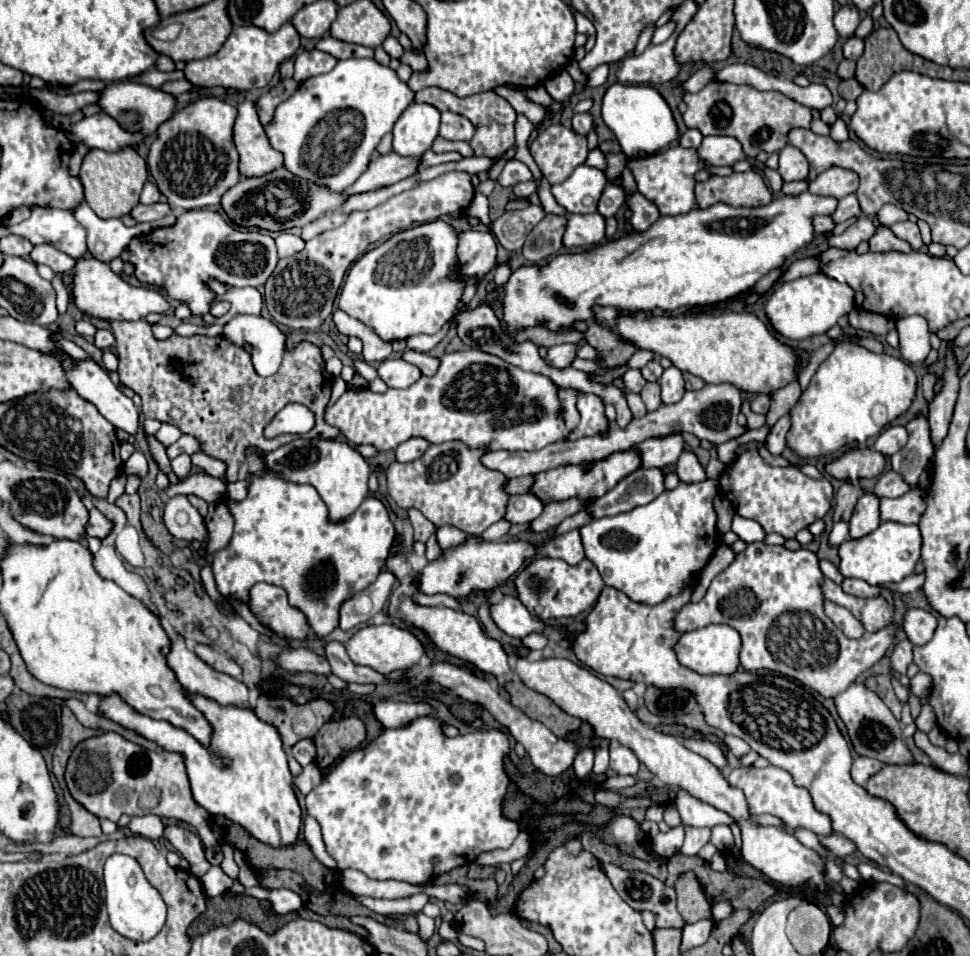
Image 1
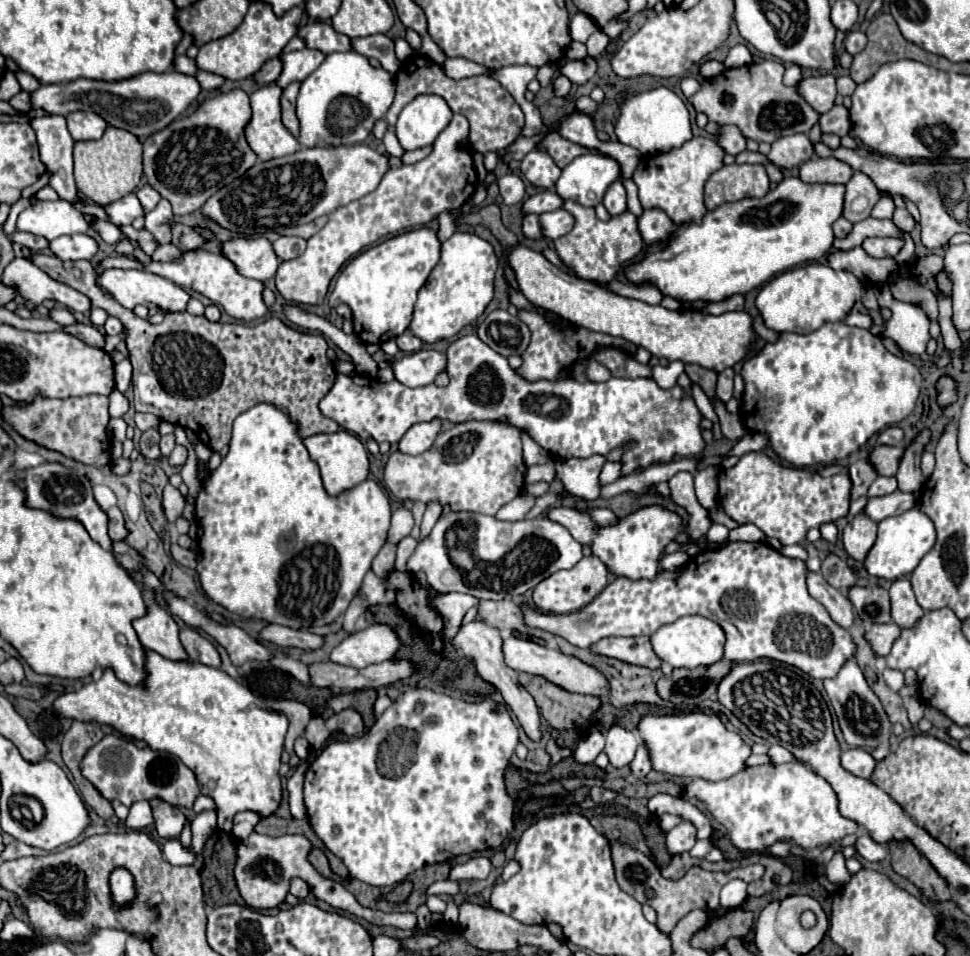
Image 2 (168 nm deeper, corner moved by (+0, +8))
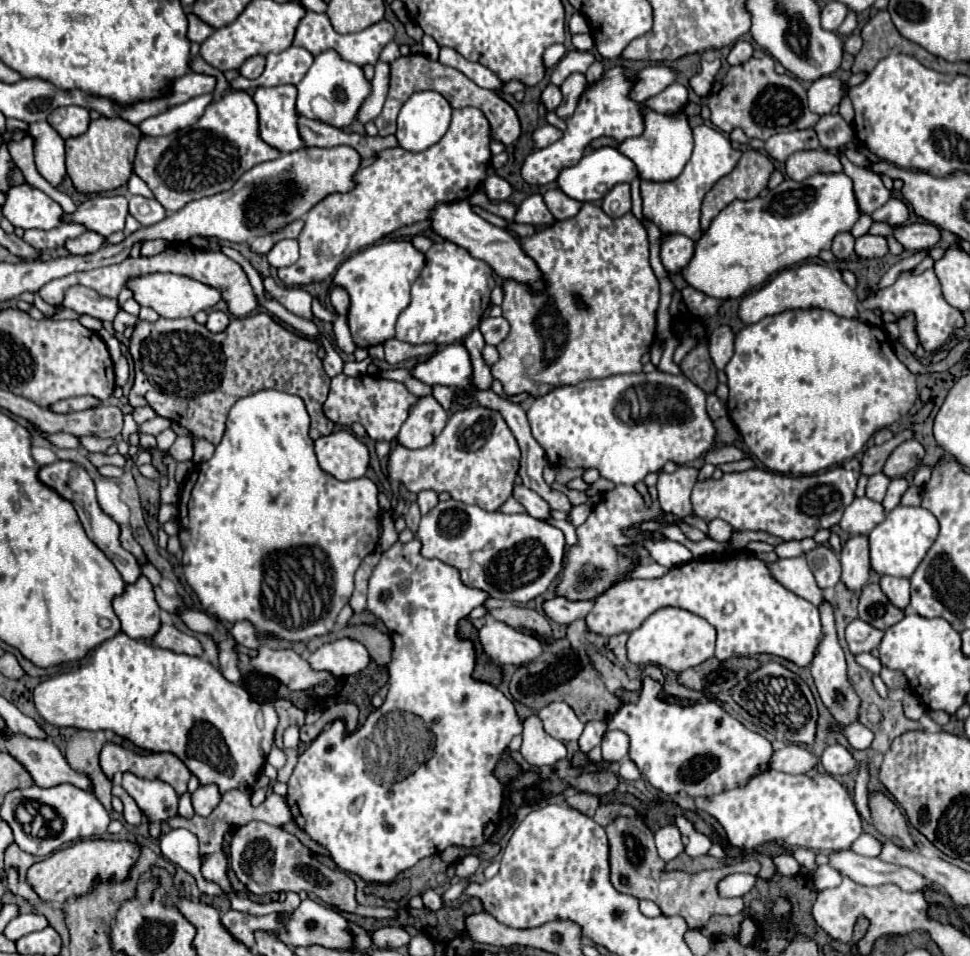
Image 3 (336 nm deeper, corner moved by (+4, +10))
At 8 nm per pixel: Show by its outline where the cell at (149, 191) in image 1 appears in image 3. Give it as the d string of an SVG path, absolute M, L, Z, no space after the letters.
M131 196L129 214L141 222L141 226L153 226L165 218L165 208L155 198Z

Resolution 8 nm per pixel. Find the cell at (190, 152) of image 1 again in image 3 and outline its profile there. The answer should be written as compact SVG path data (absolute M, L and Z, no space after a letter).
M231 90L221 100L211 102L195 124L167 136L143 136L133 172L153 190L167 212L175 212L191 200L229 190L243 172L277 156L279 152L259 138L253 98L247 92Z

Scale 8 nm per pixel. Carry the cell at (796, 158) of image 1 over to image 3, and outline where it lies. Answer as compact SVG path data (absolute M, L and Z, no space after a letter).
M811 128L793 130L793 132L785 132L785 134L775 134L773 138L769 138L765 142L767 154L777 162L785 162L795 152L815 150L815 148L819 148L819 140L817 140L815 130L811 130Z

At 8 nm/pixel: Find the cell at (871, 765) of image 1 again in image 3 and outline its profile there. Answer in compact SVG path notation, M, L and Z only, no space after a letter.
M835 744L835 746L829 746L823 756L821 756L821 762L823 762L823 768L833 774L833 776L839 776L839 774L851 774L855 768L857 768L857 760L853 758L853 754L841 746L841 744Z

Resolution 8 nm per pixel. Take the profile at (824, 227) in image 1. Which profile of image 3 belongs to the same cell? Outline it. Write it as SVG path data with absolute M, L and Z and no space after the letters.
M841 232L833 238L833 254L839 258L839 260L845 260L851 256L853 252L853 244L855 244L855 238L851 232Z

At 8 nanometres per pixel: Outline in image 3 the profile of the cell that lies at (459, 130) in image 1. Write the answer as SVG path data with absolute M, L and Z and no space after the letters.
M477 108L453 110L449 130L445 132L445 136L437 144L429 146L423 152L407 152L403 148L383 150L371 166L361 168L357 172L355 188L351 192L329 194L329 198L321 200L305 216L305 228L297 240L299 248L301 248L299 260L287 268L279 268L277 270L279 280L285 286L307 286L313 282L321 282L321 280L329 278L337 270L337 266L341 262L345 262L351 254L379 242L381 238L385 238L387 234L403 228L403 226L409 226L409 224L429 218L439 204L451 204L451 202L463 200L463 198L467 200L469 196L473 196L477 192L479 184L487 178L489 160L491 160L491 152L489 152L489 122L487 122L487 118Z

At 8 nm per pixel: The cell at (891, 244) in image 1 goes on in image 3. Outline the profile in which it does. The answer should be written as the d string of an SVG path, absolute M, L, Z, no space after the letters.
M865 234L865 236L857 238L855 252L861 258L883 258L889 254L889 246L887 246L887 240L883 236Z

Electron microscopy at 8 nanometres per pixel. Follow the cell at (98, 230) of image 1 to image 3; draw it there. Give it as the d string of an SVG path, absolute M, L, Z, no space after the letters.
M31 122L29 136L33 138L33 152L37 172L51 184L59 186L65 178L65 140L47 122Z

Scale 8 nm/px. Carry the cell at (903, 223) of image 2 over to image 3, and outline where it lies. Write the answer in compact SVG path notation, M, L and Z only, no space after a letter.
M891 198L887 204L883 204L879 210L875 210L871 216L873 216L873 220L887 222L891 226L903 226L909 218L909 208L905 206L903 200Z

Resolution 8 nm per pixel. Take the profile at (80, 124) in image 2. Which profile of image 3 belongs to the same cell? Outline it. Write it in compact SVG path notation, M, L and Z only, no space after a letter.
M67 106L59 108L49 116L49 124L67 140L73 136L81 136L89 128L89 110L81 106Z

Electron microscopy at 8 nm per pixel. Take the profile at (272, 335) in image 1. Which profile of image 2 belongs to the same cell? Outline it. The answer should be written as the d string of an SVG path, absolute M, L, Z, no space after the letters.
M183 252L183 256L175 262L149 262L149 264L141 264L135 258L127 258L127 256L117 256L117 258L103 258L101 262L95 264L95 272L97 276L109 268L137 268L137 270L147 270L159 276L165 276L169 280L173 280L175 284L195 290L203 296L207 296L213 304L221 306L229 316L237 318L237 320L257 320L265 316L265 308L263 308L263 290L265 284L253 278L245 278L237 272L237 268L233 268L231 260L225 260L225 256L217 256L211 252Z

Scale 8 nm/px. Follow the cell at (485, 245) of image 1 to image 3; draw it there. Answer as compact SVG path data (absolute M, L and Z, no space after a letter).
M449 240L435 242L425 256L425 268L411 286L411 304L397 320L397 338L409 344L453 344L475 330L489 310L493 270Z

